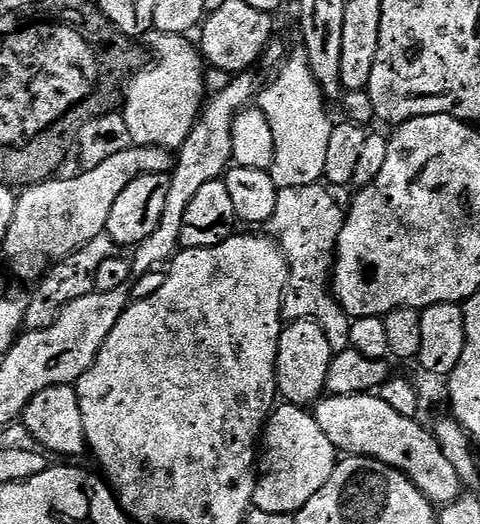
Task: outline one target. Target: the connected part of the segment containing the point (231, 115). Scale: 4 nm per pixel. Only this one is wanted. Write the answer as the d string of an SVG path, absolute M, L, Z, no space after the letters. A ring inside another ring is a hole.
M250 72L232 76L228 86L206 102L191 133L177 150L177 156L174 158L173 168L169 174L169 199L165 199L165 211L161 215L161 223L155 228L153 235L149 235L149 239L145 239L133 249L135 253L133 269L136 274L150 273L156 267L162 266L159 265L162 261L163 264L170 262L180 248L179 236L181 223L185 219L185 207L189 207L193 195L197 195L200 187L205 187L205 183L210 181L220 180L232 164L231 128L235 122L235 116L242 109L248 108L257 97L257 84L255 85L251 76Z

